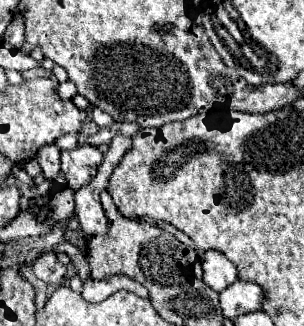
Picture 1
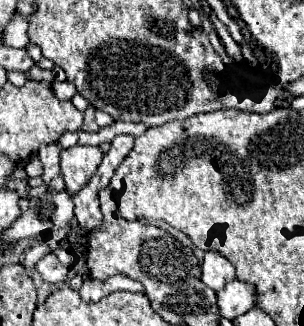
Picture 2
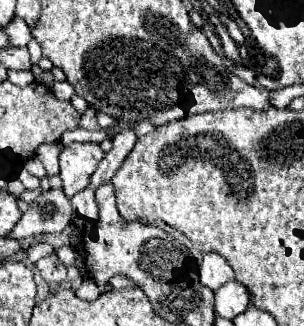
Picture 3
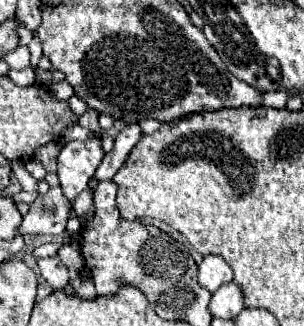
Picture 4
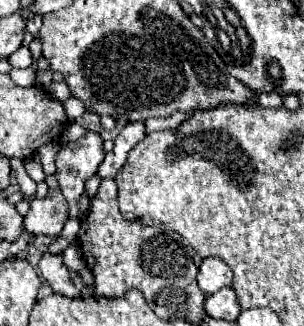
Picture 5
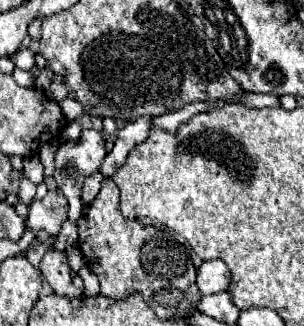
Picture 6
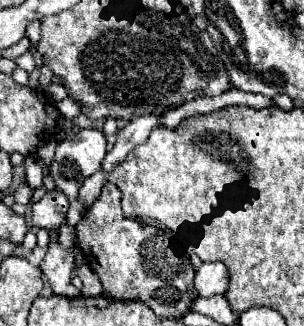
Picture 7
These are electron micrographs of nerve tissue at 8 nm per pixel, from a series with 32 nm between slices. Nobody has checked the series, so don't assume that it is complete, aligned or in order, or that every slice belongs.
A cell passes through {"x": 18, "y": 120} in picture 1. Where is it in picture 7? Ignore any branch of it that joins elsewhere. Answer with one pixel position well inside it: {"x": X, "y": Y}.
{"x": 24, "y": 120}

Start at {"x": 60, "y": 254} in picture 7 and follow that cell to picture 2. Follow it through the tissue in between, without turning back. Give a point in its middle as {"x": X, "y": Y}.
{"x": 53, "y": 272}

